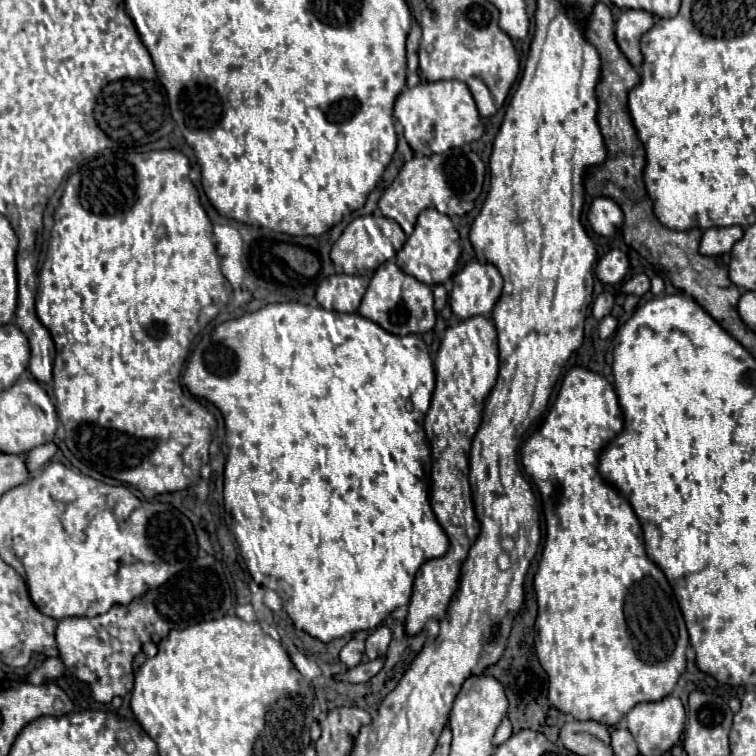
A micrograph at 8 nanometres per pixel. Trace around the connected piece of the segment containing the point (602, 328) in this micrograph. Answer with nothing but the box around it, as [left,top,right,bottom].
[599,316,617,340]

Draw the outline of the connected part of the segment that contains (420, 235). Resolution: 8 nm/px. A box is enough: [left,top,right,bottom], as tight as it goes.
[396,208,463,286]

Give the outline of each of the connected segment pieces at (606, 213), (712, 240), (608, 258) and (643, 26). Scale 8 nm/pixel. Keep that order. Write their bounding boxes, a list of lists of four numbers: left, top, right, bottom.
[[587,198,623,236],[699,226,743,256],[595,250,629,284],[615,10,653,68]]

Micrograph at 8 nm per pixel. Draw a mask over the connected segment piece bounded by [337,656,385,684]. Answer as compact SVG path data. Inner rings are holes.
M379 656L375 660L369 660L369 662L361 662L359 666L347 670L345 674L337 676L339 680L347 680L351 684L359 684L359 682L367 682L369 678L373 678L385 664L385 656Z

